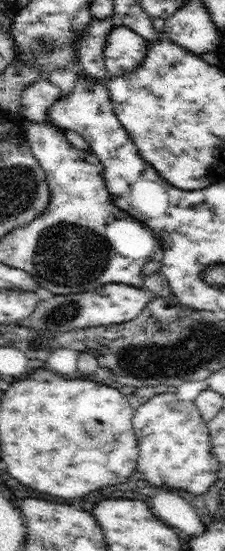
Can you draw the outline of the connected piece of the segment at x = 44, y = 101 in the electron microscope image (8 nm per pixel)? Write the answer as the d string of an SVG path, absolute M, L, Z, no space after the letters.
M40 78L29 83L22 92L19 116L21 118L42 123L50 122L48 110L61 98L61 89L50 83L46 78Z

